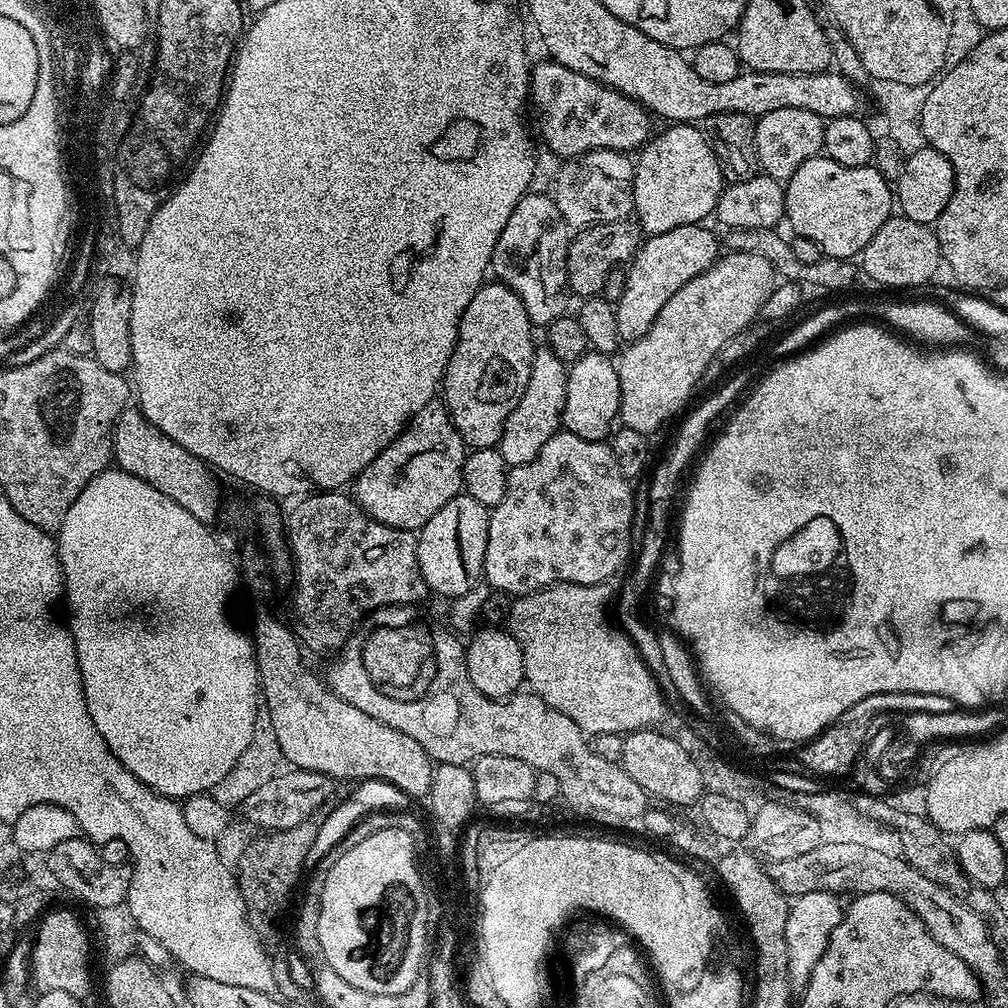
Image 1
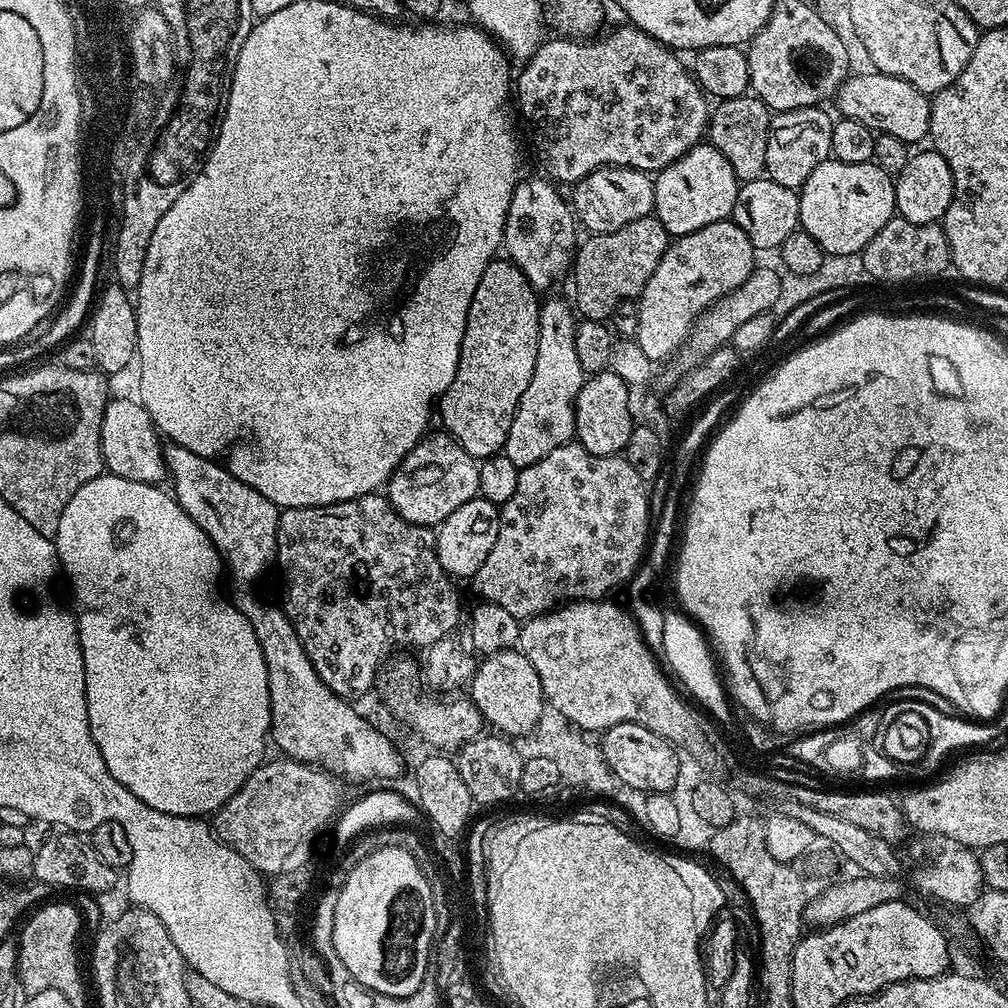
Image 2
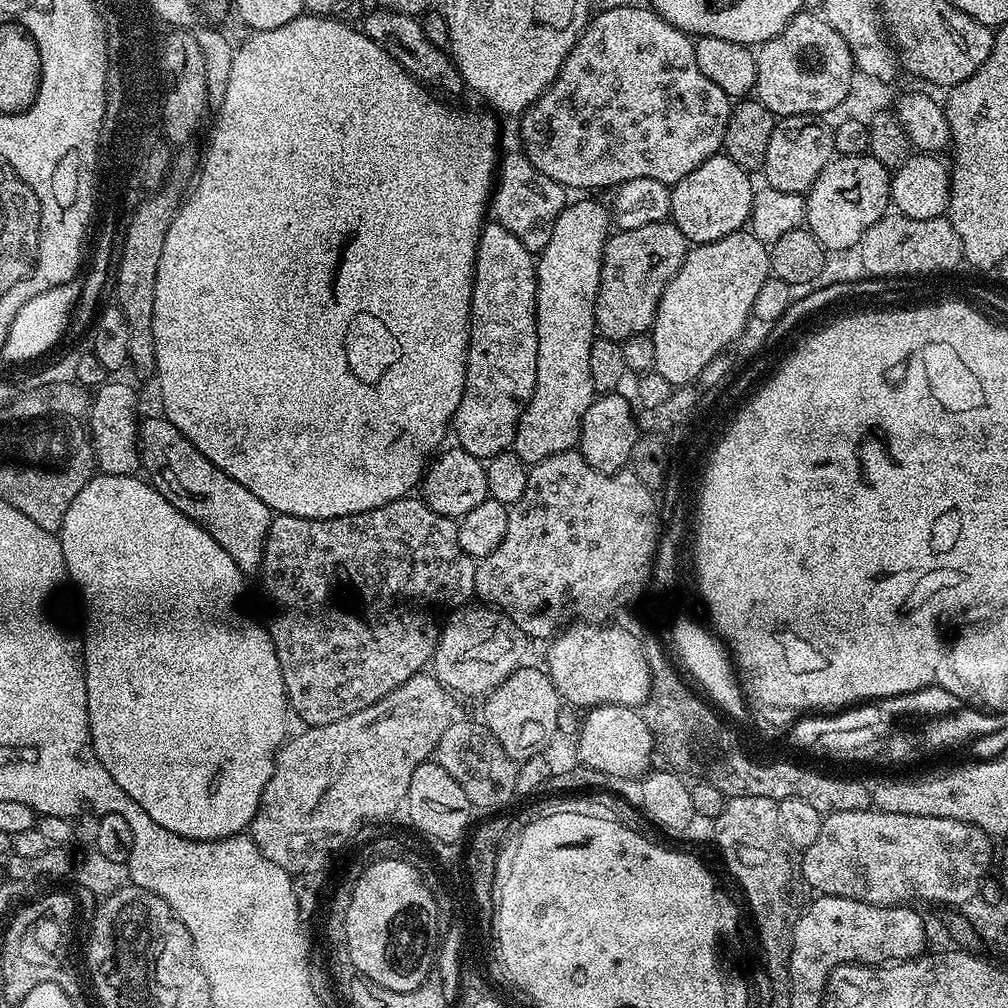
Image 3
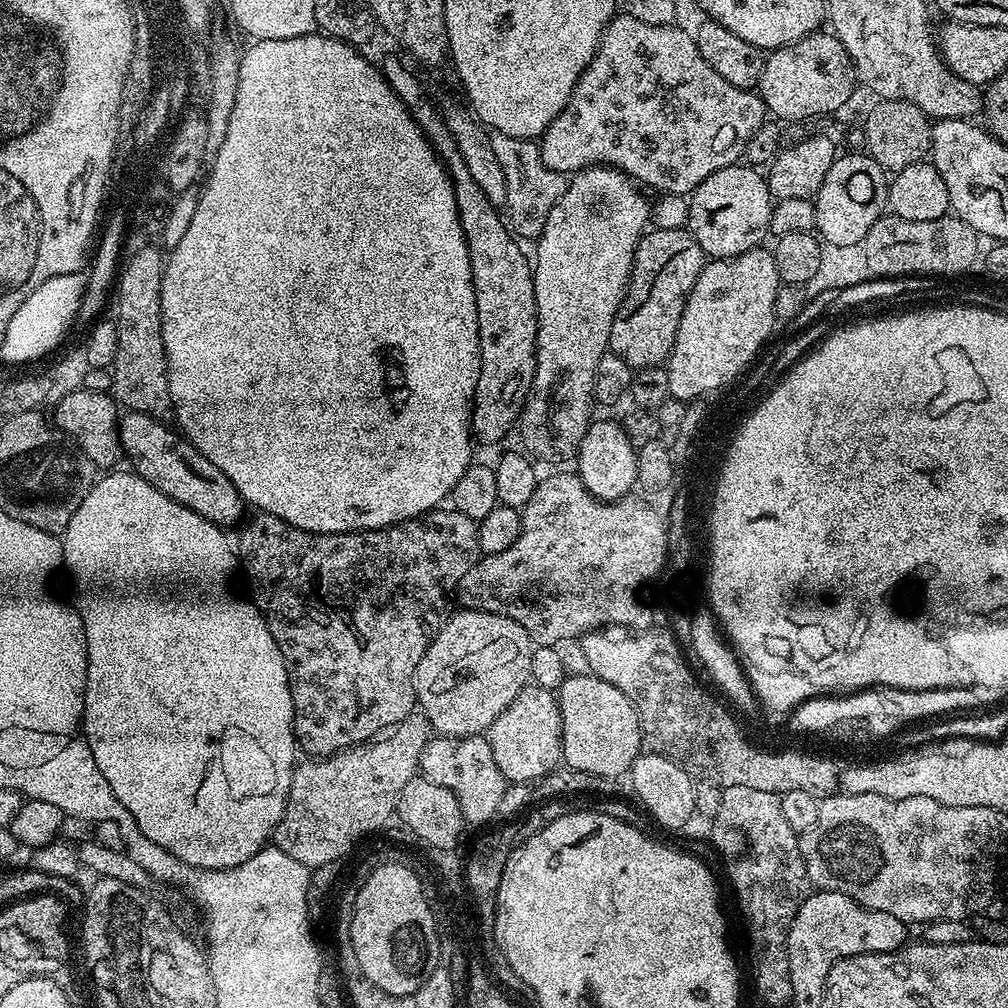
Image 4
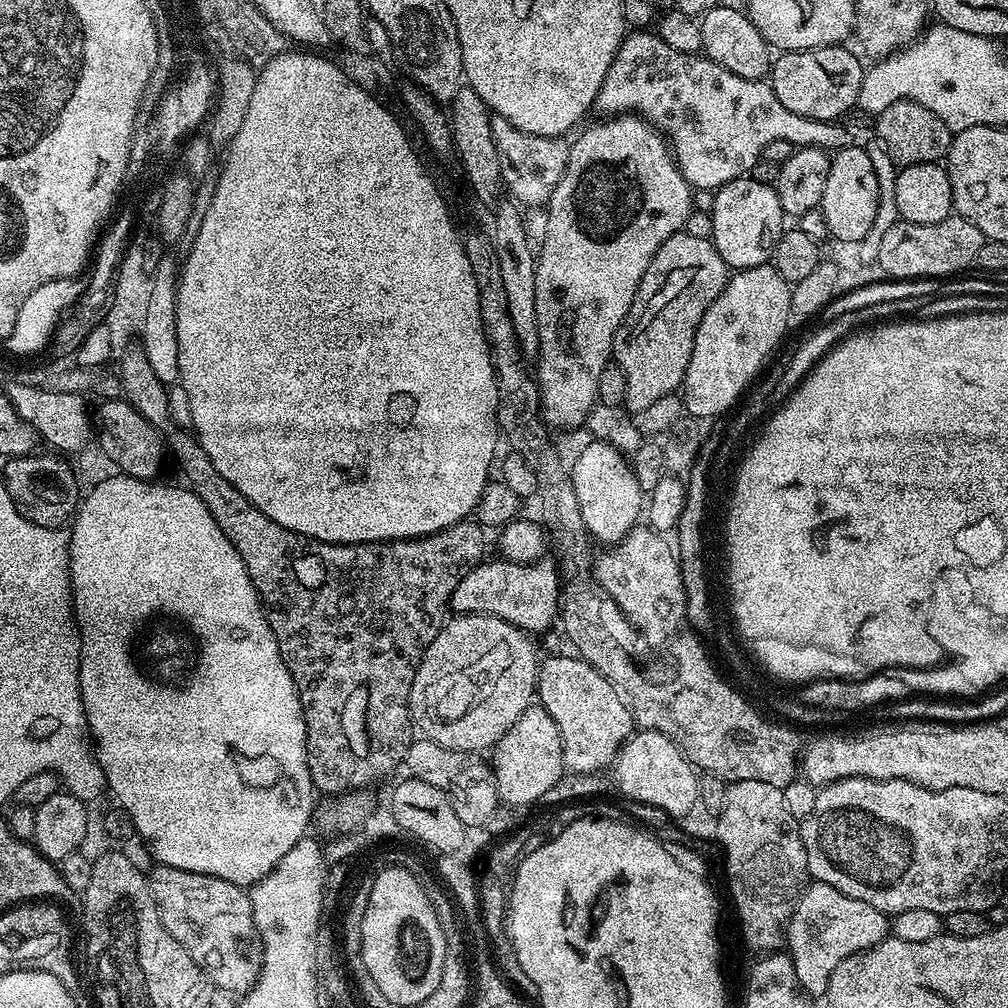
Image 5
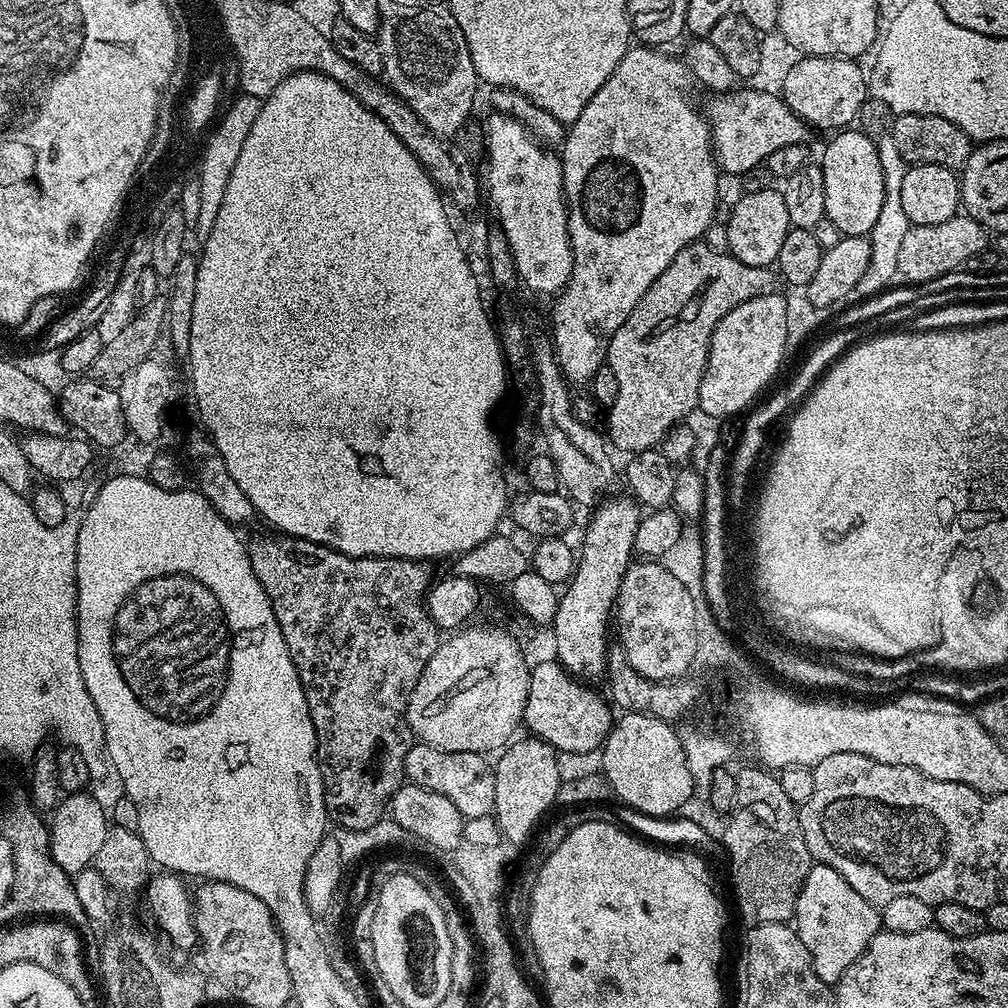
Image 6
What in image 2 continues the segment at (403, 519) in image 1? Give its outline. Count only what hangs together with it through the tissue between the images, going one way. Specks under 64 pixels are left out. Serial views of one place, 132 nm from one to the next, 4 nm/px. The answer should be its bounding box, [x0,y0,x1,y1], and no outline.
[386,434,480,526]

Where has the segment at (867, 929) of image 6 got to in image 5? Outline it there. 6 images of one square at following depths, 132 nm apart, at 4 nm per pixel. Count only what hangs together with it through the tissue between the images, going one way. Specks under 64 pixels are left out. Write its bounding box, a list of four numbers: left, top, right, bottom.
[786,882,889,998]

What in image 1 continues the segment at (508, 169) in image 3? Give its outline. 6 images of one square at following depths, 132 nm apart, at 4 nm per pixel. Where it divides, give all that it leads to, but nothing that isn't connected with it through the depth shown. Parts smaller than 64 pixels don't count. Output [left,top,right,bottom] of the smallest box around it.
[490,191,570,326]

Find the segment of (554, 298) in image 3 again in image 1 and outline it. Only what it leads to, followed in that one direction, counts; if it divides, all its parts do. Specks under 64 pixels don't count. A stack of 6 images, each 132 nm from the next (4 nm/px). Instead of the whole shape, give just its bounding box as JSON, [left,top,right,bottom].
[498,346,568,468]

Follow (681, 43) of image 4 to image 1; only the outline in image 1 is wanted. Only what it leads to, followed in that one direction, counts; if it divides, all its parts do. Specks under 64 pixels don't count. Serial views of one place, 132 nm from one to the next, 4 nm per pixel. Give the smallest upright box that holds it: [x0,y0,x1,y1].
[529,61,654,159]

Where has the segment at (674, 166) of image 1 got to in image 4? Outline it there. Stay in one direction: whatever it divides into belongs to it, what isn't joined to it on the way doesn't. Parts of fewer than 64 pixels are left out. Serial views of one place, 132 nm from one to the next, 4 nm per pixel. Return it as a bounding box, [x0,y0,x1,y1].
[687,162,773,260]

